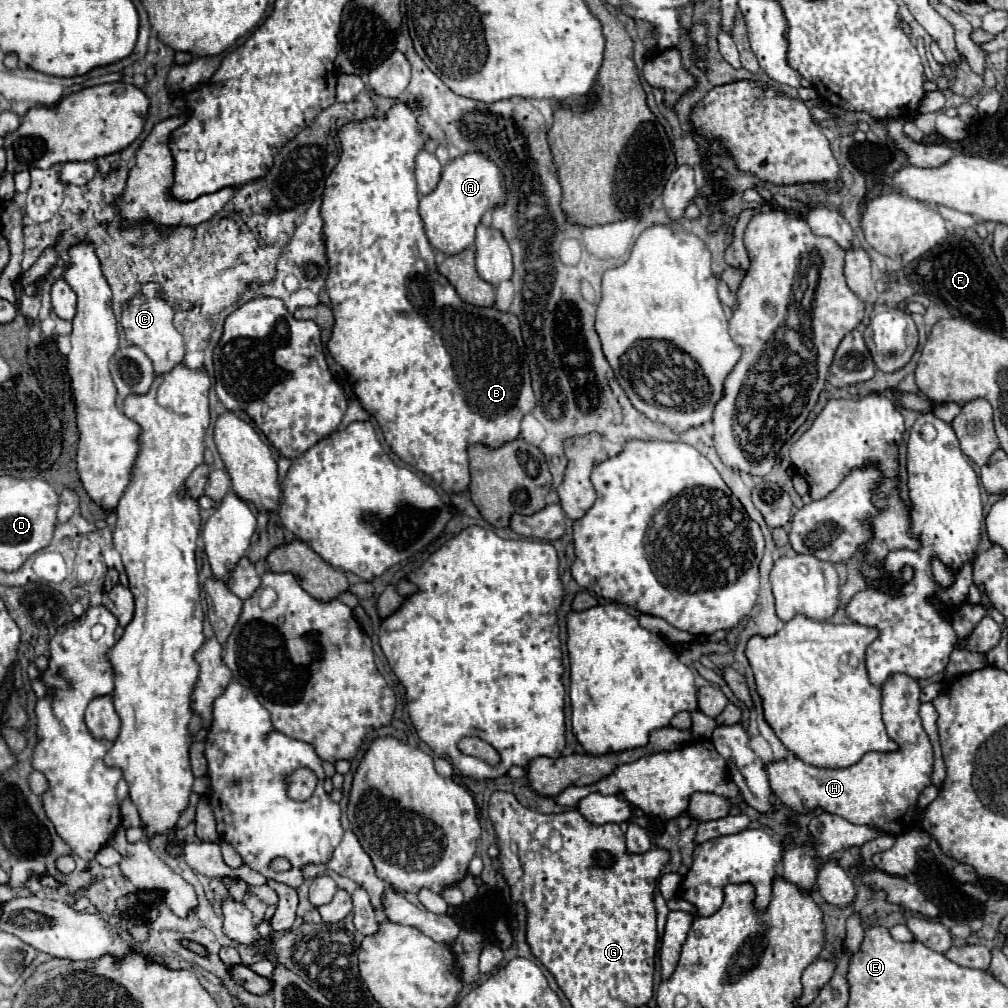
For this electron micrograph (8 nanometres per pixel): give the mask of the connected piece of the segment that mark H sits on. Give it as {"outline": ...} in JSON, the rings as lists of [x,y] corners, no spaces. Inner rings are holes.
{"outline":[[[893,674],[881,684],[883,692],[883,722],[887,734],[897,742],[895,752],[867,752],[849,768],[817,768],[799,758],[775,760],[765,766],[771,790],[781,804],[793,812],[823,808],[829,814],[843,816],[853,824],[875,828],[893,838],[903,836],[917,824],[917,798],[931,786],[933,748],[921,726],[919,694],[921,686],[907,674]]]}

